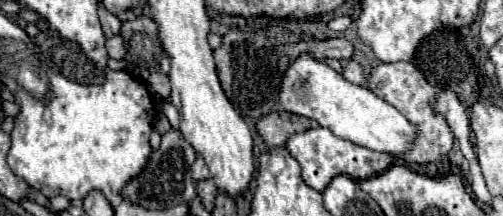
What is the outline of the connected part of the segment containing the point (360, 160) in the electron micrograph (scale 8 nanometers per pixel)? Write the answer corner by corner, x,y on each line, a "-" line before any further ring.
310,128
302,134
294,134
292,138
286,140
284,144
290,152
290,156
294,156
298,160
298,164
302,166
302,180
318,190
324,192
324,188
330,184
332,178
344,174
350,176
354,180
366,180
370,176
380,174
382,170
386,170
392,164
392,154
384,154
384,152
374,152
374,150
362,150
362,146
356,146
352,142
346,142
338,136
334,136
328,128

